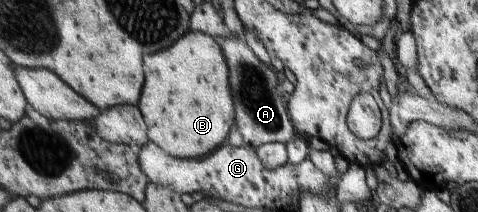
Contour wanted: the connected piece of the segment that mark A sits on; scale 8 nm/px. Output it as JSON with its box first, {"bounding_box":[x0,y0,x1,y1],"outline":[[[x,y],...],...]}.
{"bounding_box":[217,35,297,148],"outline":[[[233,35],[217,38],[225,48],[225,56],[229,56],[229,64],[233,64],[233,96],[237,96],[237,126],[244,136],[245,143],[255,148],[265,143],[288,143],[297,135],[296,126],[288,110],[288,97],[279,94],[277,86],[282,77],[271,66],[261,62],[243,39]]]}

